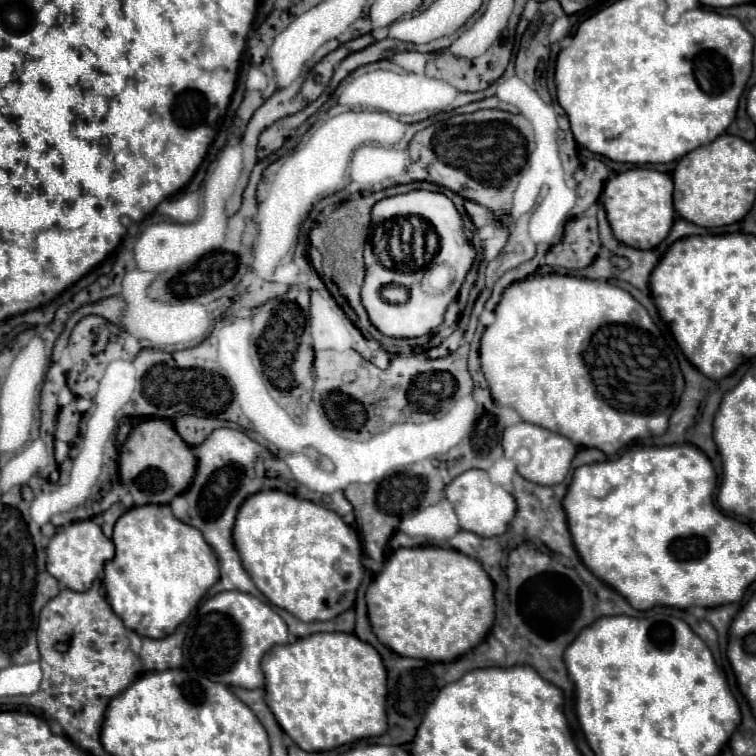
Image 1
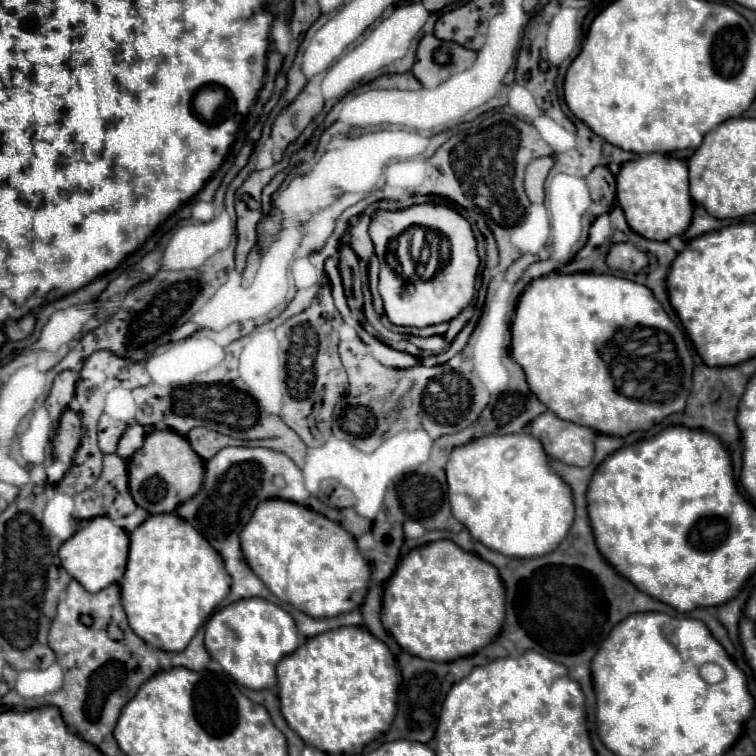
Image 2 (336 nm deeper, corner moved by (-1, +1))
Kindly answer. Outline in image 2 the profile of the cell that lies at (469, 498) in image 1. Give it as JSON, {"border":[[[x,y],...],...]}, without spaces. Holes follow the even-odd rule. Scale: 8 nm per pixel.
{"border":[[[531,434],[481,436],[453,448],[447,462],[453,516],[489,550],[515,558],[539,558],[553,552],[575,520],[573,492],[549,466],[543,444]]]}

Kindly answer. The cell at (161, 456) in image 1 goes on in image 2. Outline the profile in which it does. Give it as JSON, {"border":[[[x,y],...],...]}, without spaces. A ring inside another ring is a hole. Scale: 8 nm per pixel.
{"border":[[[155,430],[145,438],[145,444],[129,458],[129,490],[137,506],[149,514],[175,512],[179,504],[193,498],[203,484],[205,462],[193,452],[187,438],[173,430]]]}

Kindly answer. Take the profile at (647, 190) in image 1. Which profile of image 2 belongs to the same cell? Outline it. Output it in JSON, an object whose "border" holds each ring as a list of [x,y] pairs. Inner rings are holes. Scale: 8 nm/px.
{"border":[[[641,154],[621,166],[617,174],[617,200],[625,218],[637,234],[649,240],[669,240],[683,234],[693,218],[693,200],[689,196],[687,162],[669,154]]]}

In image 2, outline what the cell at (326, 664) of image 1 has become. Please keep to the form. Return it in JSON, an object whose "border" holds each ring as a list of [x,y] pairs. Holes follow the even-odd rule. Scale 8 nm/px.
{"border":[[[343,626],[323,632],[277,664],[281,714],[307,746],[327,754],[357,754],[365,744],[375,740],[377,734],[387,732],[397,712],[397,686],[400,683],[395,656],[385,642],[377,640],[363,626]]]}

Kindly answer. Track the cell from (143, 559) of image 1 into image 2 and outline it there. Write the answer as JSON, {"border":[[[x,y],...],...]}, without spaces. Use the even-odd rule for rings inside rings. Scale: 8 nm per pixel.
{"border":[[[177,514],[149,516],[131,532],[129,562],[121,586],[121,600],[129,626],[149,646],[181,652],[197,634],[217,604],[229,594],[229,574],[211,544]]]}

